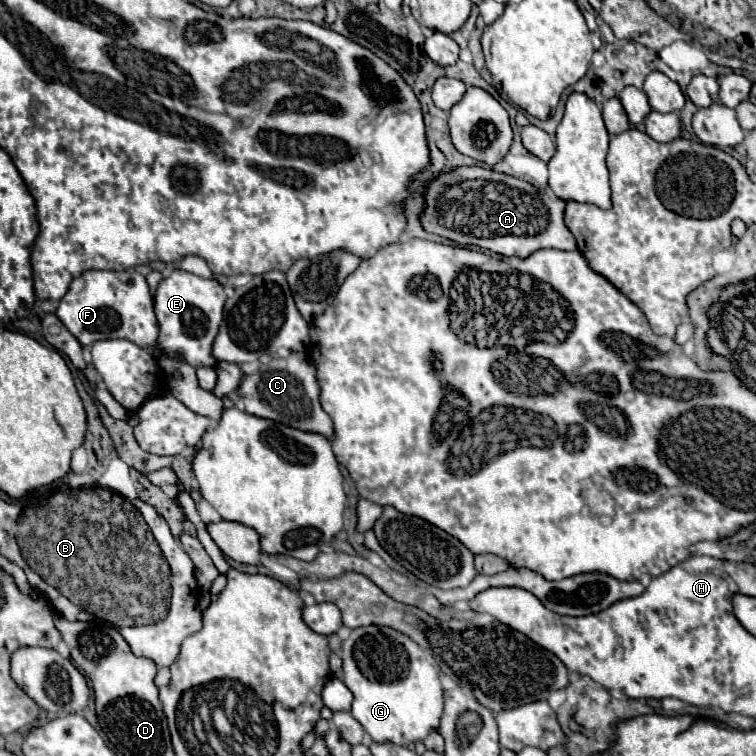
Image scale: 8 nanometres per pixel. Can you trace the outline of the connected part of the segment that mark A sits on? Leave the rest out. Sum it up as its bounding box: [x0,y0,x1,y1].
[422,166,576,258]

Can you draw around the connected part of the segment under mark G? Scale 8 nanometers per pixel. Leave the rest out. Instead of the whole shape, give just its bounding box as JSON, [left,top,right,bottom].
[342,626,442,746]

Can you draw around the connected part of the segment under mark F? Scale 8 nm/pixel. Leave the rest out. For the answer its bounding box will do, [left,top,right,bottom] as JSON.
[56,268,156,348]

